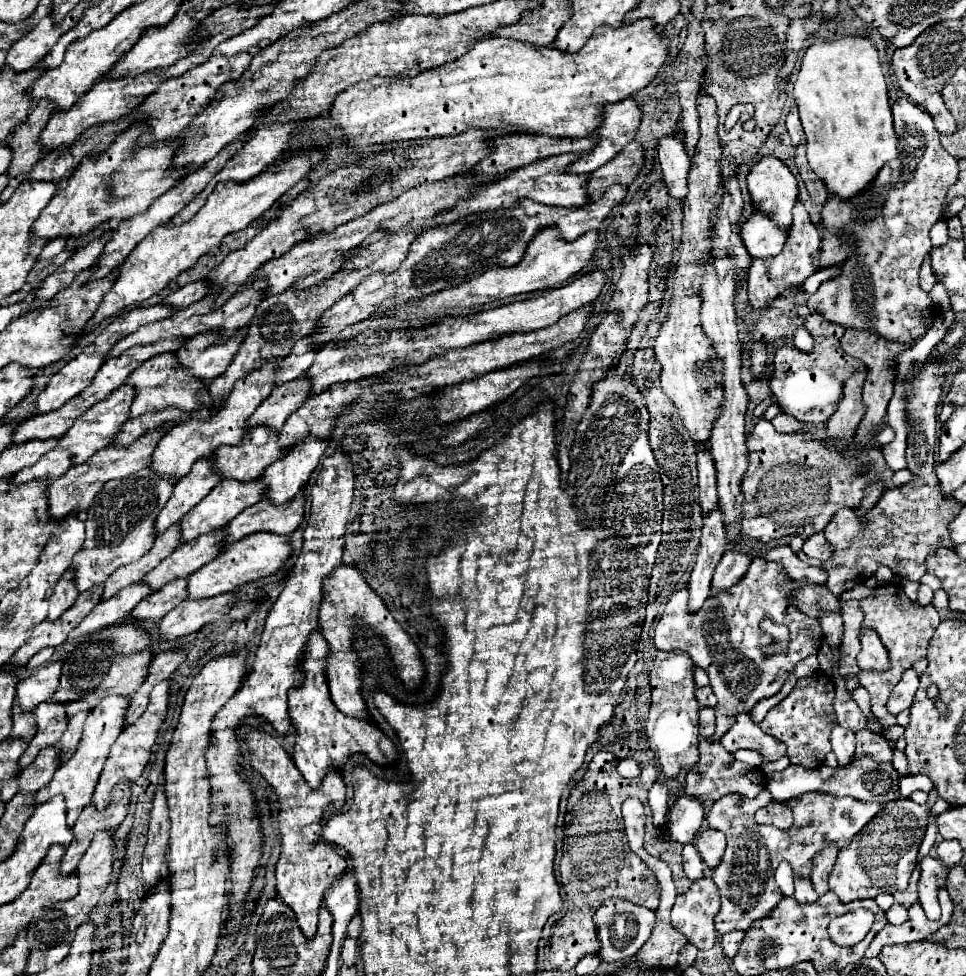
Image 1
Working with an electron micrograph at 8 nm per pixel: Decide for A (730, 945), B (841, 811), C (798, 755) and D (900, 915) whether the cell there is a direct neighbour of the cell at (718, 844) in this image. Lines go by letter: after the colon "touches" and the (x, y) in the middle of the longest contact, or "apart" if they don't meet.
A: apart
B: touches (725, 847)
C: apart
D: apart

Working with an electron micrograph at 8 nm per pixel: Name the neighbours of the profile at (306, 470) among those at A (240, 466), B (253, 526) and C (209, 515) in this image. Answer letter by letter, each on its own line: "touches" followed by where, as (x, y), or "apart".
A: touches (274, 462)
B: touches (278, 504)
C: touches (265, 484)

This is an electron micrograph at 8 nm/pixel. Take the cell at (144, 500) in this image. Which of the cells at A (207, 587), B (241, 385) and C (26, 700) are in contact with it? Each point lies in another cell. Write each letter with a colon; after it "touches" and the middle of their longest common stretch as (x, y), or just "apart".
A: apart
B: touches (161, 476)
C: apart

